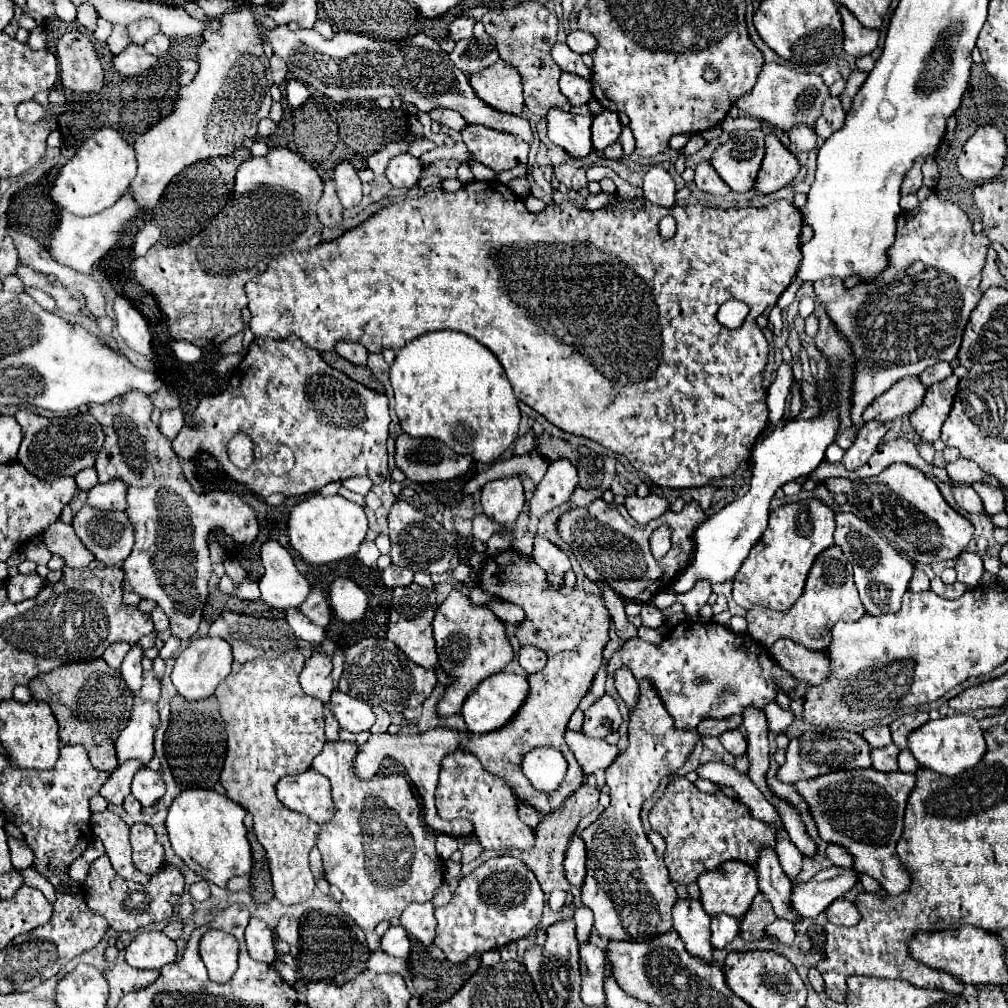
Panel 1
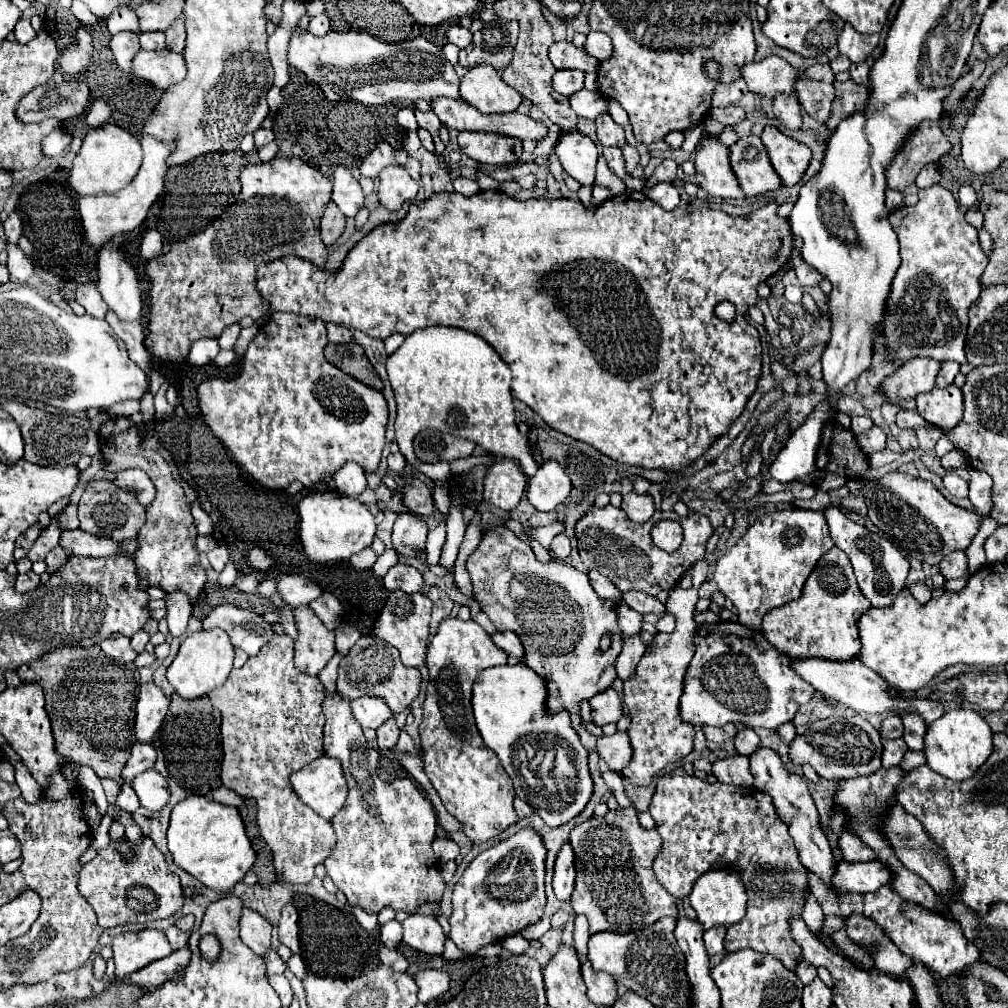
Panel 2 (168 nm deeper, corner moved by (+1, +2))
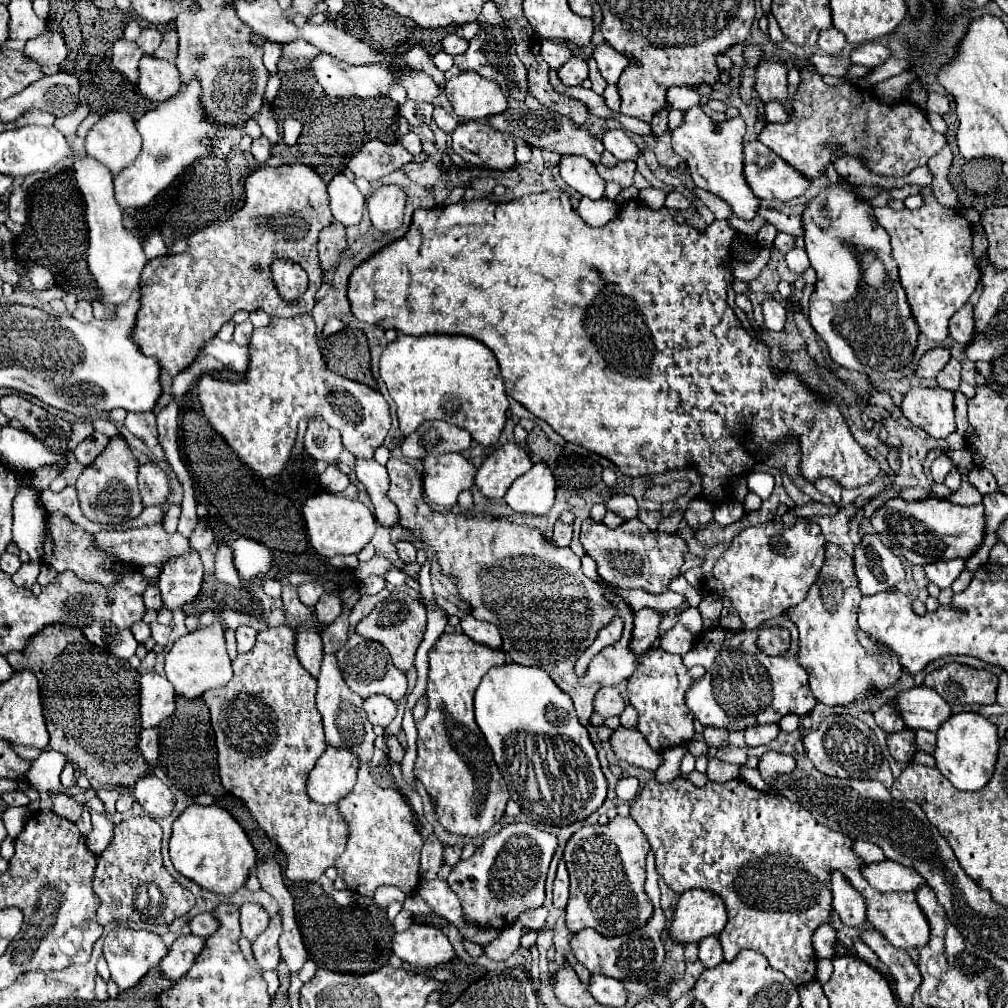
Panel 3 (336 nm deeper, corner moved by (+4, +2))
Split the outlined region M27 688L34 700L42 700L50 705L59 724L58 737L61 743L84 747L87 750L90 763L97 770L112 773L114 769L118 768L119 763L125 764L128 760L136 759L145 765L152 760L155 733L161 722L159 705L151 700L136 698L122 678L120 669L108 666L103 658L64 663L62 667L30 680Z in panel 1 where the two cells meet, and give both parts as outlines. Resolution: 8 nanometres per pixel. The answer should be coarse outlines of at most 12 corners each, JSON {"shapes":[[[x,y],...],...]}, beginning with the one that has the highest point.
{"shapes":[[[103,658],[30,680],[97,770],[119,766],[115,742],[136,696]],[[136,698],[115,742],[119,763],[154,755],[157,702]]]}

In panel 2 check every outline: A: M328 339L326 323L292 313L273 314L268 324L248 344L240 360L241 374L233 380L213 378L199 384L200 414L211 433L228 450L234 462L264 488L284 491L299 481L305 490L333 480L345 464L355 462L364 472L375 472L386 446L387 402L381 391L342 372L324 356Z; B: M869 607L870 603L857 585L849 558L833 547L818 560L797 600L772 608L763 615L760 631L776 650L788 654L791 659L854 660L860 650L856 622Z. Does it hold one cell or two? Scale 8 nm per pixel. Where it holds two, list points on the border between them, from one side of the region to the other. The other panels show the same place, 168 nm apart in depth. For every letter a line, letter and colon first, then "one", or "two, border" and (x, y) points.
A: one
B: one

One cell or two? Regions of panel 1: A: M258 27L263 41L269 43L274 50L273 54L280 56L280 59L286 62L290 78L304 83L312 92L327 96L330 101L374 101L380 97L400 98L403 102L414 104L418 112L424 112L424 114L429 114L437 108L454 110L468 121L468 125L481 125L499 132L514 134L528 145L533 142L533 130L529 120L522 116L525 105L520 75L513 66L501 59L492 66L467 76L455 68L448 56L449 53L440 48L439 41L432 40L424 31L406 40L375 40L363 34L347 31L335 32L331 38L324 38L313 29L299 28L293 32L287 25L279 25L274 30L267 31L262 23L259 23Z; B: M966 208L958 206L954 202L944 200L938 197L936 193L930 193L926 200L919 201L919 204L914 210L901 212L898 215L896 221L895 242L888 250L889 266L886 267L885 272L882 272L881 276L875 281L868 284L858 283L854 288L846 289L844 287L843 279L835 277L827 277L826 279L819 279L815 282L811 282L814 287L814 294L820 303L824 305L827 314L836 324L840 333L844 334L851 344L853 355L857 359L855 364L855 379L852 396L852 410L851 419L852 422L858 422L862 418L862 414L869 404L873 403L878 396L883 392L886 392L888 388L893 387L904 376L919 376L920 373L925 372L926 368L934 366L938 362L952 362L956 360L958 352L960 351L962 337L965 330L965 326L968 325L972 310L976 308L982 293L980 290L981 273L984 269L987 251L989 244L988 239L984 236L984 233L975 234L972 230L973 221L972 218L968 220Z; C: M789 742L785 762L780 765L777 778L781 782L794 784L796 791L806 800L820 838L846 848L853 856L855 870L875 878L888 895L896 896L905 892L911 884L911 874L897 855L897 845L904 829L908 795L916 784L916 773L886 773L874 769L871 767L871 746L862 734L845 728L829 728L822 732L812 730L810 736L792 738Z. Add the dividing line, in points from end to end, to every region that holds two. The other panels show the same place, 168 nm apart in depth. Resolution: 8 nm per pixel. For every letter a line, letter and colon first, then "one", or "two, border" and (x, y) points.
A: two, border (468, 76), (467, 80), (470, 87), (485, 103), (497, 111), (521, 115)
B: one
C: two, border (871, 767), (830, 771), (793, 783)

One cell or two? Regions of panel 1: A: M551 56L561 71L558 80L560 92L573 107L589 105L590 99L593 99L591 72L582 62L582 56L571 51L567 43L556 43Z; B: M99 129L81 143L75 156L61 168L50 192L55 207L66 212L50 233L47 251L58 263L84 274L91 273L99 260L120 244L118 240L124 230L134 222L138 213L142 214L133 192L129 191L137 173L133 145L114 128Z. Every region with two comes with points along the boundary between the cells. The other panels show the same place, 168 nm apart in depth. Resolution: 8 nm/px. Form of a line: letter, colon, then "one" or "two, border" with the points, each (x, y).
A: two, border (561, 71), (568, 71), (590, 79)
B: two, border (128, 191), (108, 207), (91, 215), (82, 216), (75, 215), (69, 211), (66, 212)

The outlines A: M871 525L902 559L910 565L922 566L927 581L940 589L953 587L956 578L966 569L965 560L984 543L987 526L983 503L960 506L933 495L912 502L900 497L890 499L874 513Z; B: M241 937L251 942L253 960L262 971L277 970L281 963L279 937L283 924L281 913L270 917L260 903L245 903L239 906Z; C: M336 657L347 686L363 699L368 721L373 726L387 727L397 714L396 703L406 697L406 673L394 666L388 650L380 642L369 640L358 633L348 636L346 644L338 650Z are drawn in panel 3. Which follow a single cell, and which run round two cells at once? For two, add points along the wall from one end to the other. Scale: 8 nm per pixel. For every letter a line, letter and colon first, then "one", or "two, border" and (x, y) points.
A: two, border (964, 561), (957, 557), (952, 560), (925, 563), (922, 566)
B: two, border (271, 917), (265, 928), (251, 943)
C: two, border (363, 700), (369, 695), (382, 694), (389, 697), (395, 703)

